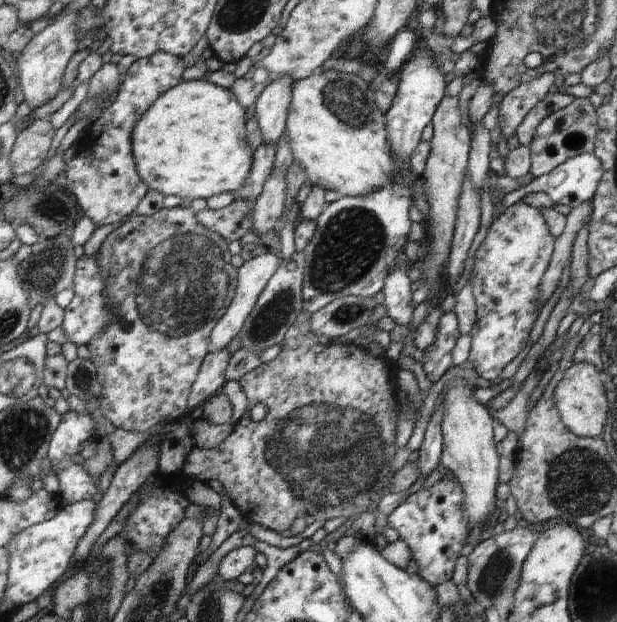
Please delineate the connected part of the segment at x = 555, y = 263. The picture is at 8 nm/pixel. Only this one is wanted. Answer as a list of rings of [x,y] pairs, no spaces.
[[[582,202],[576,208],[572,208],[566,216],[566,226],[564,232],[556,238],[554,244],[554,254],[550,258],[550,264],[542,276],[540,282],[540,302],[544,304],[556,290],[558,278],[562,274],[562,270],[570,264],[572,258],[572,242],[576,240],[578,232],[588,224],[588,218],[592,214],[592,204],[590,202]]]

